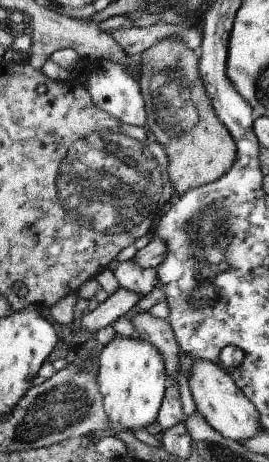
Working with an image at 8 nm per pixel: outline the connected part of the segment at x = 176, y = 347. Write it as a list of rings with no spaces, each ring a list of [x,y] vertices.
[[[149,311],[138,312],[130,321],[136,333],[143,340],[148,340],[156,345],[163,353],[168,364],[169,381],[177,383],[176,372],[179,359],[182,359],[180,344],[177,342],[176,333],[173,332],[169,320],[153,316]]]

